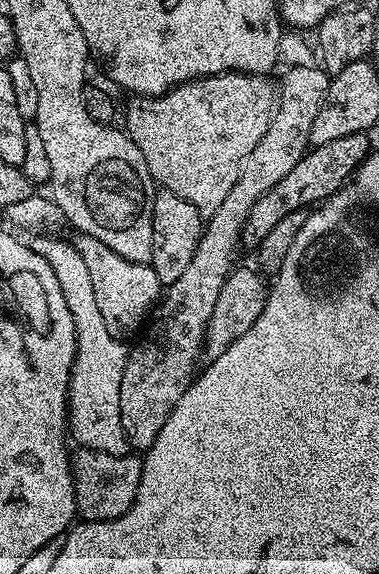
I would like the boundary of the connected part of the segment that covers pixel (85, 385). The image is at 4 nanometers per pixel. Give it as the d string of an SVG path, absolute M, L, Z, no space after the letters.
M34 233L28 239L28 246L32 253L44 257L56 273L56 281L60 281L60 293L64 295L64 301L68 307L68 313L72 315L74 322L74 364L70 370L70 389L68 392L68 431L79 448L90 451L105 451L110 455L125 456L128 451L124 425L120 421L120 377L124 377L124 365L128 347L125 342L112 333L108 333L108 325L104 325L104 317L100 317L100 308L96 306L96 292L93 291L92 277L88 273L88 265L84 265L84 257L78 252L73 242L64 243L60 239L48 239L44 233Z

